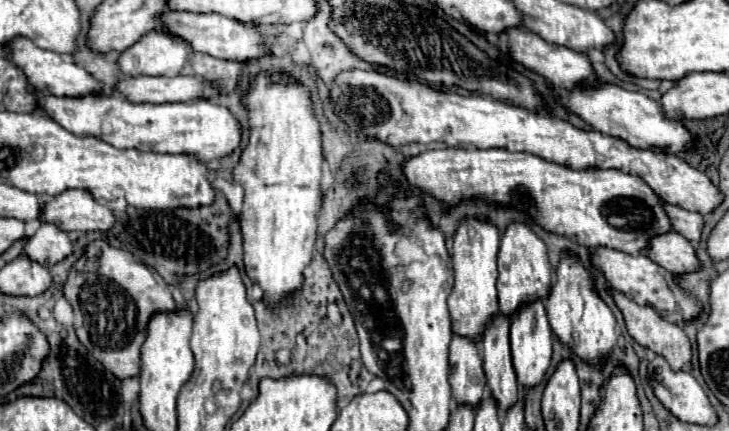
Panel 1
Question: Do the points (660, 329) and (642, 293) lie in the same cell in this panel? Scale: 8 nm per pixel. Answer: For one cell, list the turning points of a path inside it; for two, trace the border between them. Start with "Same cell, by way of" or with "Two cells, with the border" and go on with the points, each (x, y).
Two cells, with the border (611, 288), (624, 293), (627, 299), (634, 301), (637, 305), (650, 305), (667, 321), (682, 324)

